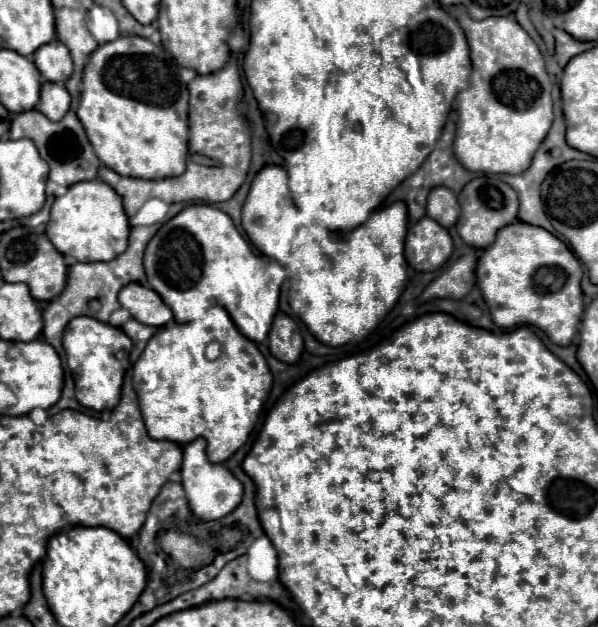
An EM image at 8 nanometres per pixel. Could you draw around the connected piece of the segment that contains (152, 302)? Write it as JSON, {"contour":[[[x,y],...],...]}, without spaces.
{"contour":[[[128,283],[118,293],[118,301],[124,309],[130,311],[130,315],[136,321],[140,321],[144,325],[162,327],[168,321],[172,321],[172,311],[162,301],[162,297],[154,289],[144,287],[140,283]]]}

